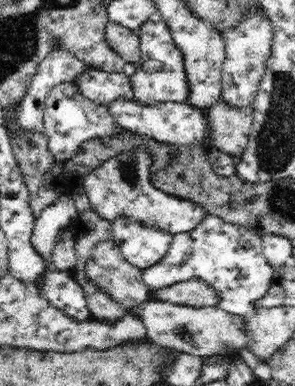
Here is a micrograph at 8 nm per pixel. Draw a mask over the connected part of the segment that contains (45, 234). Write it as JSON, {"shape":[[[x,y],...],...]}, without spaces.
{"shape":[[[63,191],[53,203],[50,203],[50,206],[46,206],[35,217],[31,244],[33,250],[36,250],[40,257],[46,259],[46,265],[50,269],[52,269],[52,266],[49,256],[52,250],[56,248],[59,230],[73,225],[76,216],[74,198]]]}

